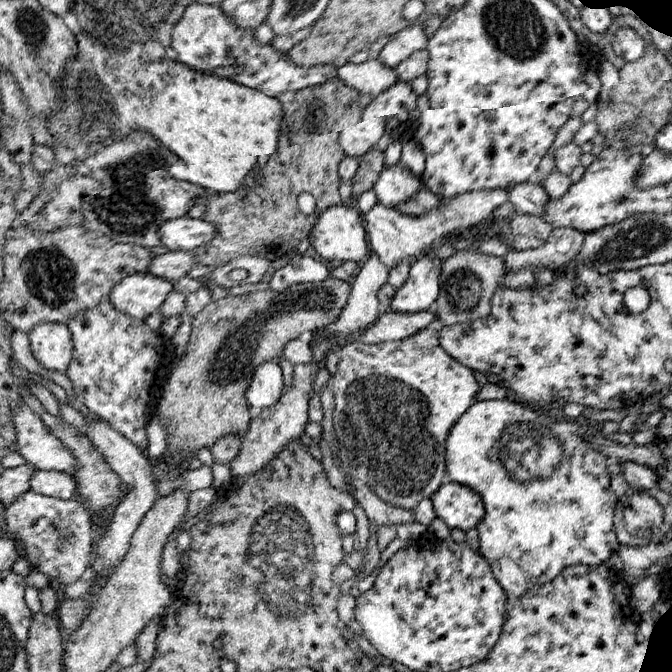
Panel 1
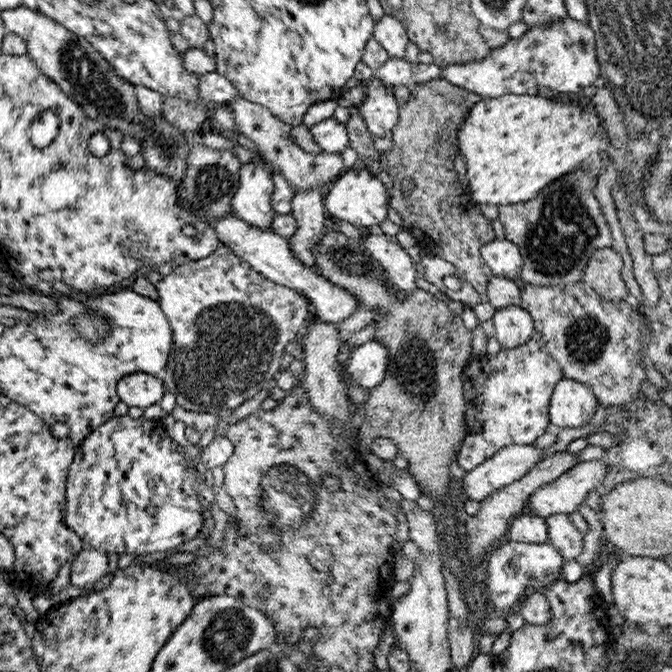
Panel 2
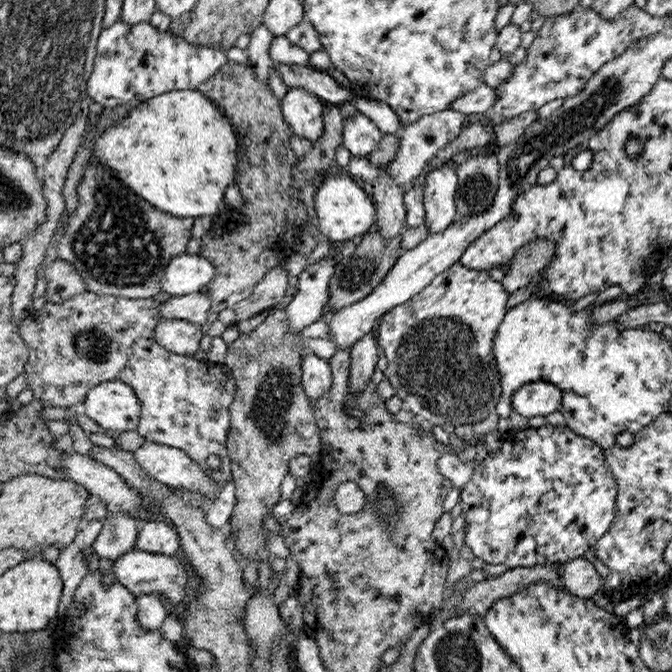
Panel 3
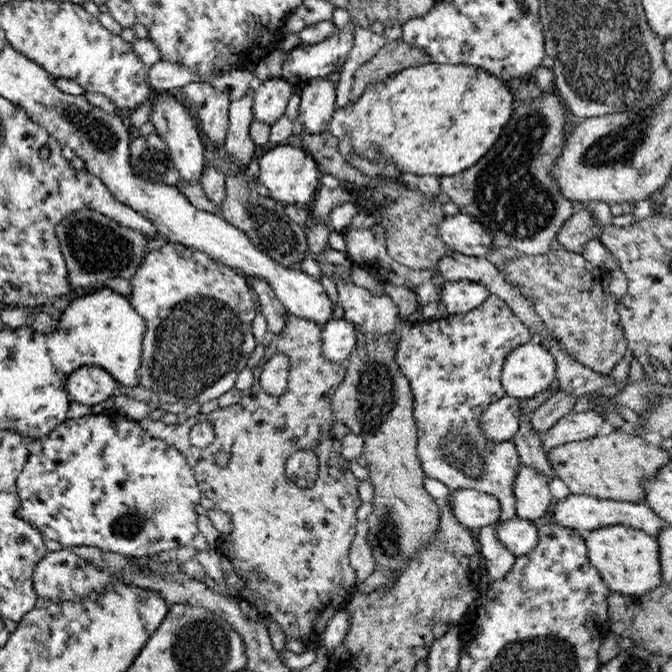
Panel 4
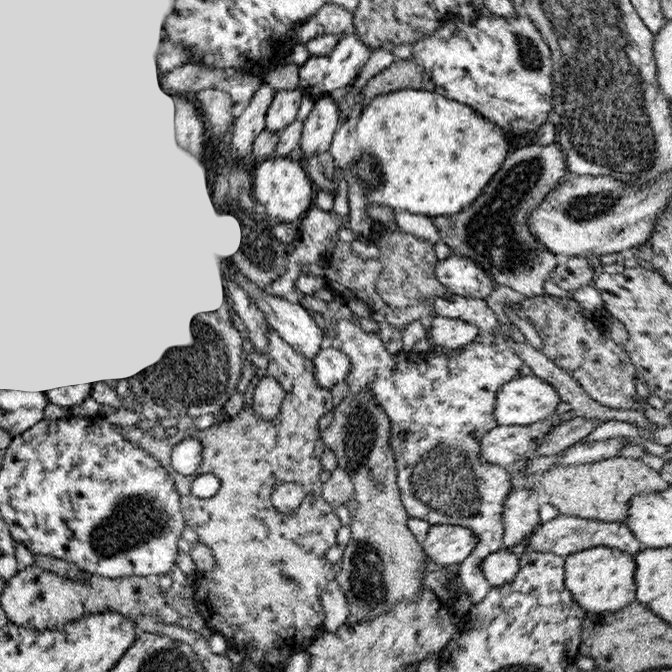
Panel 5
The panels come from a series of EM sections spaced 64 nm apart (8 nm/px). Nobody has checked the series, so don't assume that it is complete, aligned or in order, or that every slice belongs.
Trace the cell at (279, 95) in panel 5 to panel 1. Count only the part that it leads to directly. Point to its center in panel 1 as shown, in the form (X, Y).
(394, 185)

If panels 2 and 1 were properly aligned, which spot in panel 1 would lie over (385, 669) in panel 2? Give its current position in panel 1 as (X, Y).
(142, 665)

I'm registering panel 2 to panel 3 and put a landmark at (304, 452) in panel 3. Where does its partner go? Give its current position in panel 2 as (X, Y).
(379, 439)

